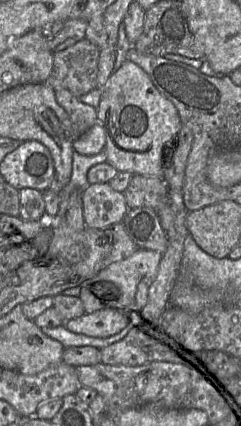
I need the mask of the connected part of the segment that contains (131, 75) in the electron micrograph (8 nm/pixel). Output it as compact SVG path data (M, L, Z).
M126 60L113 71L97 114L98 122L105 128L107 162L118 172L163 179L164 148L180 132L182 122L174 104L159 92L139 65Z

